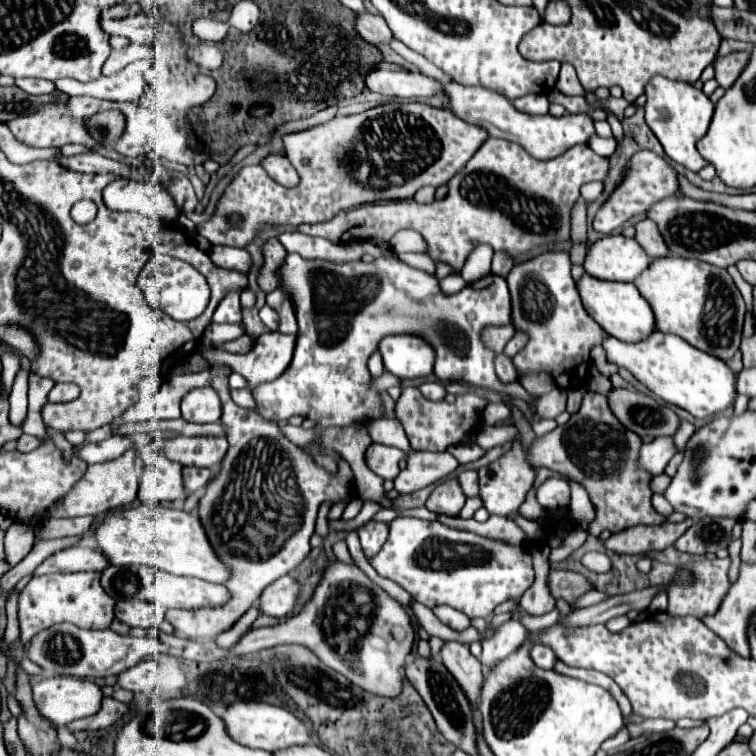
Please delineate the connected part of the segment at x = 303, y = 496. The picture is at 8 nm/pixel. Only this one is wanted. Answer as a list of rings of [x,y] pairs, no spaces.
[[[229,390],[219,394],[223,414],[221,414],[221,426],[225,428],[225,436],[229,440],[229,450],[221,462],[221,472],[207,484],[203,498],[199,500],[199,520],[205,528],[205,534],[209,538],[209,544],[213,546],[219,560],[231,568],[231,576],[225,582],[225,588],[229,590],[231,598],[223,606],[215,608],[199,608],[199,610],[169,610],[165,614],[167,622],[173,624],[177,636],[189,638],[189,640],[205,640],[215,638],[217,634],[229,630],[255,602],[257,596],[261,596],[263,588],[275,582],[277,578],[289,574],[293,568],[297,568],[303,558],[309,554],[309,538],[315,530],[315,520],[319,506],[323,502],[337,504],[353,494],[353,470],[351,466],[339,458],[337,460],[337,472],[327,472],[321,468],[309,452],[303,448],[291,444],[277,422],[261,418],[253,410],[237,406],[233,400],[229,400]]]

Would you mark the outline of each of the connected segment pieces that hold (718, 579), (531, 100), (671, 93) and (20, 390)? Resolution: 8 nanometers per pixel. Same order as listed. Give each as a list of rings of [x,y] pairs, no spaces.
[[[731,558],[699,560],[687,566],[687,570],[697,578],[693,584],[673,584],[669,588],[669,608],[671,616],[709,616],[717,612],[725,592],[729,590],[729,570]]]
[[[527,94],[521,96],[517,100],[513,100],[513,106],[521,112],[529,112],[529,114],[547,114],[549,110],[549,100],[545,94]]]
[[[655,76],[647,84],[645,94],[647,94],[645,122],[665,148],[665,154],[691,172],[699,172],[703,166],[707,166],[709,162],[703,160],[695,144],[707,134],[715,104],[701,90],[695,90],[691,84],[665,80],[661,76]]]
[[[21,368],[15,374],[15,382],[9,394],[9,420],[15,426],[21,426],[21,422],[27,416],[27,372]]]

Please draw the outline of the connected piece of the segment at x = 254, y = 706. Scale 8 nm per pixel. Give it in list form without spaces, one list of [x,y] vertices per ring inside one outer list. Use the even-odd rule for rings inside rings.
[[[235,702],[227,706],[221,718],[225,722],[225,730],[229,732],[229,736],[241,746],[249,746],[249,748],[261,748],[267,752],[275,752],[275,750],[283,750],[289,746],[307,744],[311,740],[309,730],[299,718],[295,718],[289,710],[281,706],[273,706],[265,702]]]

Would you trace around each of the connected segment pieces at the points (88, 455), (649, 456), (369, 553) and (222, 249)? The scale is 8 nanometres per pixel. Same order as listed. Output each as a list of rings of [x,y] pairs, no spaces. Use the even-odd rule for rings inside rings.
[[[111,436],[99,444],[91,444],[91,446],[83,446],[81,448],[81,458],[87,464],[95,464],[95,462],[107,462],[107,460],[115,460],[121,454],[125,454],[129,448],[135,446],[135,440],[129,436]]]
[[[655,438],[649,444],[641,446],[641,454],[639,454],[639,464],[649,470],[653,476],[661,474],[667,466],[667,462],[677,454],[677,446],[671,438]]]
[[[373,520],[359,528],[361,548],[363,548],[363,554],[367,560],[371,560],[381,550],[381,546],[387,540],[387,534],[389,534],[389,526],[381,524],[381,522],[373,522]]]
[[[213,246],[209,250],[209,258],[213,260],[213,264],[217,264],[219,268],[227,268],[227,270],[237,270],[247,274],[253,260],[251,254],[245,248],[229,248],[229,246]]]

